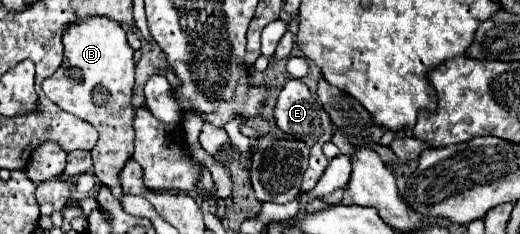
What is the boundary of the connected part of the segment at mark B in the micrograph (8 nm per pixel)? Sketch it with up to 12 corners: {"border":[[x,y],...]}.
{"border":[[106,16],[64,30],[42,90],[100,132],[96,178],[120,196],[134,152],[132,48]]}

